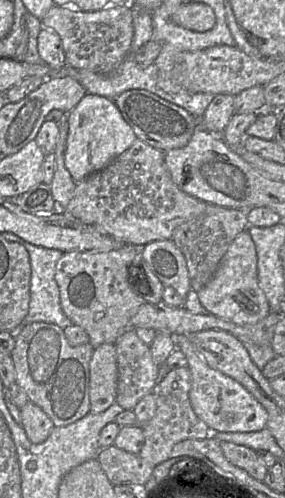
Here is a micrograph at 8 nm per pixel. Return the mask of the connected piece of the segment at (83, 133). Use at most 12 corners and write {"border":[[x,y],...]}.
{"border":[[86,94],[68,114],[75,184],[136,140],[112,99]]}

